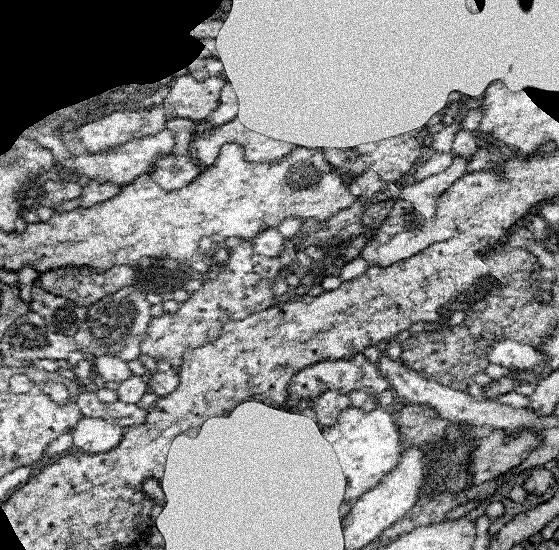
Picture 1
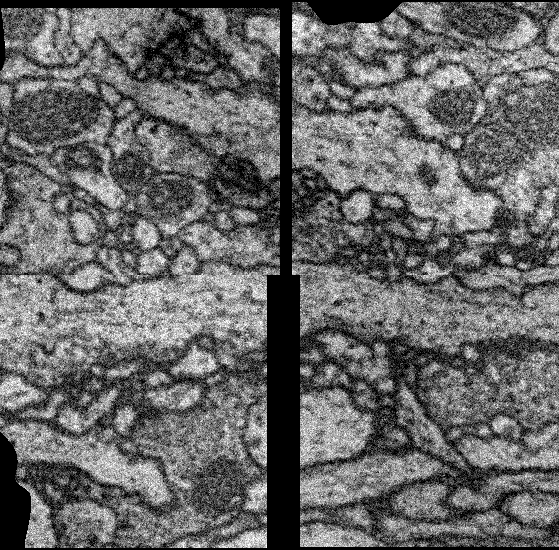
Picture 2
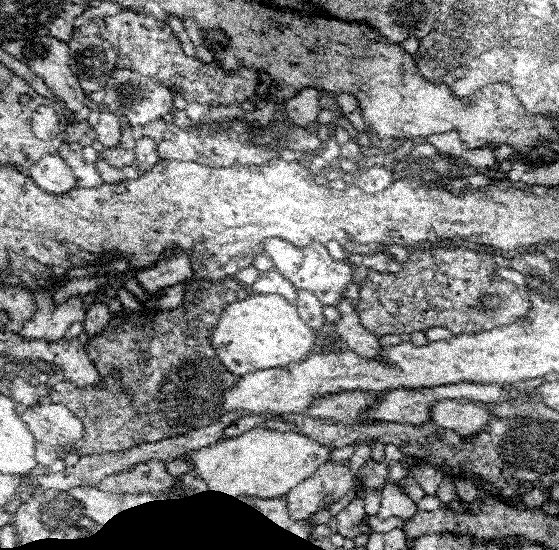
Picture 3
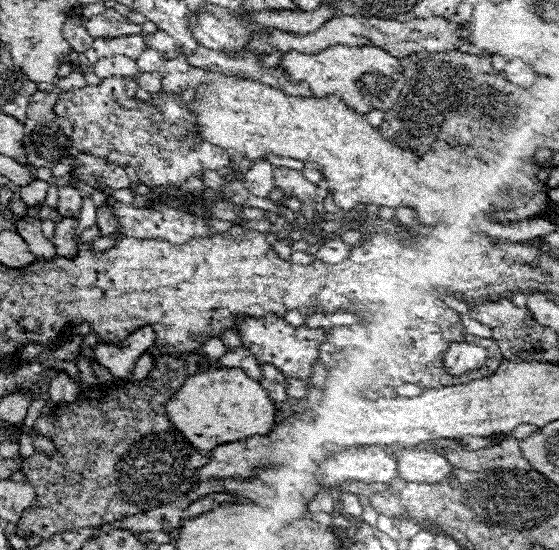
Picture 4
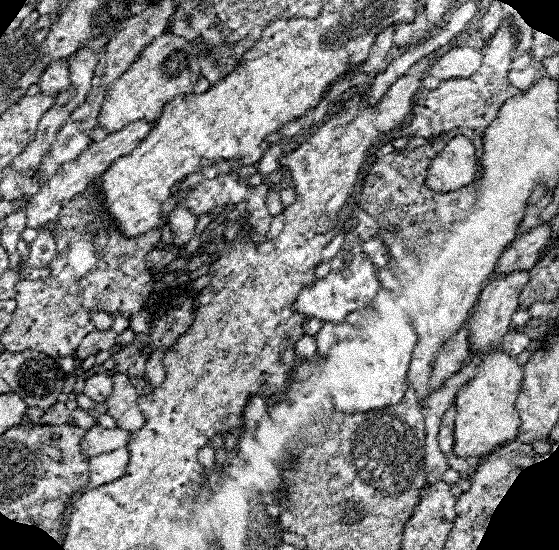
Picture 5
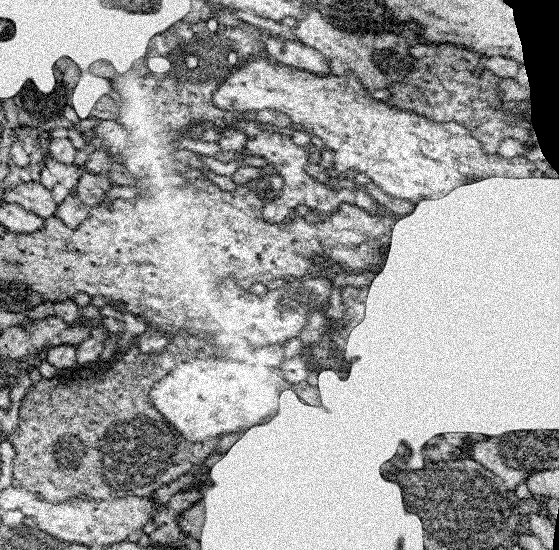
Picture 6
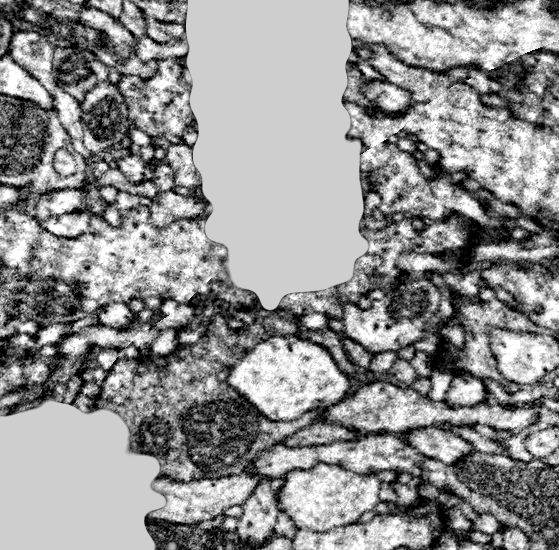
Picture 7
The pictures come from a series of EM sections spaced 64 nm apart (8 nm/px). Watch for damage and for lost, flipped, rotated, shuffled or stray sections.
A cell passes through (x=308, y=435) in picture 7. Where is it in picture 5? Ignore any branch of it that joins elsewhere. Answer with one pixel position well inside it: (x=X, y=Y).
(x=449, y=359)

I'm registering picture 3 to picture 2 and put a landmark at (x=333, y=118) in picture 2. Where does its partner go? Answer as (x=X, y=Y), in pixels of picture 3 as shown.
(x=283, y=22)

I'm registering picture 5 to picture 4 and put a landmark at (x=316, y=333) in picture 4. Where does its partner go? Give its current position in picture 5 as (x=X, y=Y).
(x=346, y=257)

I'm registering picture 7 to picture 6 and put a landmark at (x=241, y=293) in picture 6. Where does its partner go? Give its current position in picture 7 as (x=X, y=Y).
(x=351, y=302)

